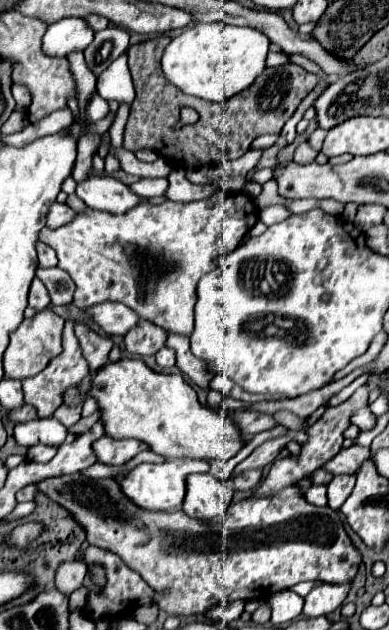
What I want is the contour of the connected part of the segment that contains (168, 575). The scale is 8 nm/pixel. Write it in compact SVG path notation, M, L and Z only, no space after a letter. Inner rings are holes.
M79 474L57 476L37 484L43 494L67 508L73 518L87 530L89 544L107 548L121 556L121 560L137 570L143 580L157 592L167 592L157 606L169 614L203 614L219 600L267 600L275 592L287 590L305 580L323 580L333 584L345 584L353 580L362 563L360 552L347 536L339 514L331 508L319 508L309 504L297 486L277 492L277 496L249 496L227 508L227 514L219 520L195 520L183 510L175 512L149 512L137 508L127 500L113 478L87 480ZM333 572L345 572L335 576Z

